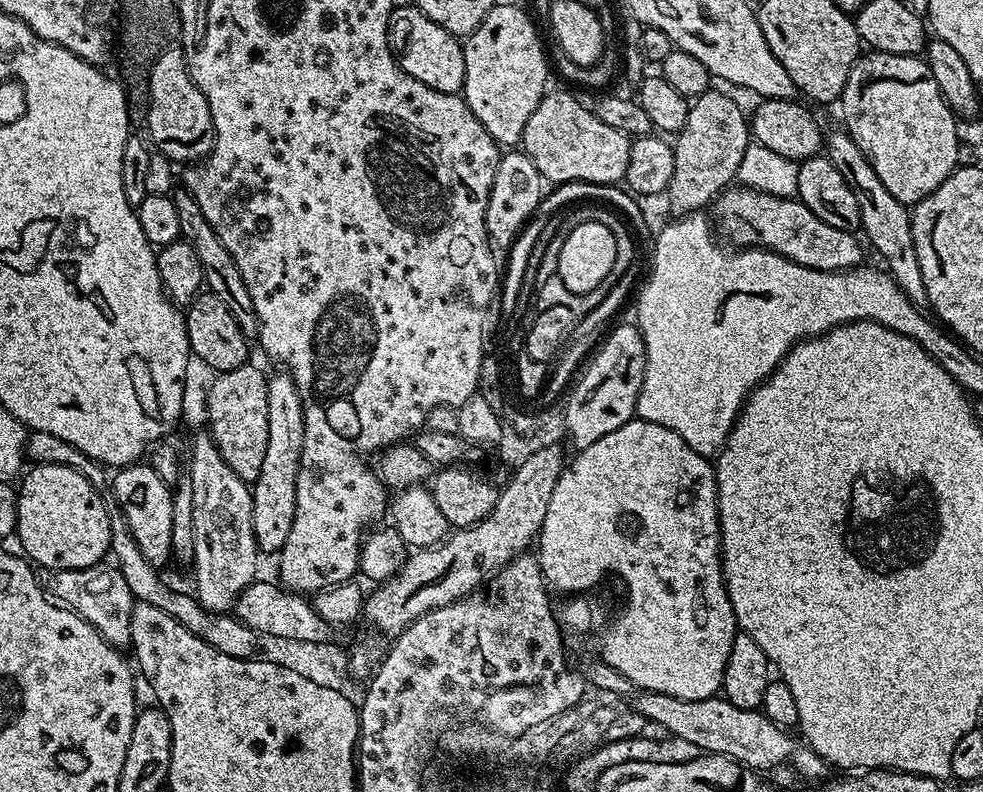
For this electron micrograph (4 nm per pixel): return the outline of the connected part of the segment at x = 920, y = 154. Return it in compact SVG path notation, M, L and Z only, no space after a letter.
M865 51L854 62L854 66L850 70L850 78L846 78L846 86L844 87L844 95L842 97L842 105L844 104L844 124L848 135L854 138L854 142L862 150L862 154L866 154L866 158L870 162L870 166L874 166L874 174L878 174L878 178L882 182L882 186L886 186L886 190L890 190L890 194L894 194L894 198L898 198L898 202L902 202L906 206L915 206L922 198L926 198L934 190L938 190L938 186L942 186L942 182L946 182L946 178L952 172L956 171L958 165L958 148L962 141L962 136L956 133L957 117L951 108L944 101L942 90L938 90L938 82L934 82L934 78L930 74L930 66L927 59L920 56L903 56L902 54L886 54L885 52Z

